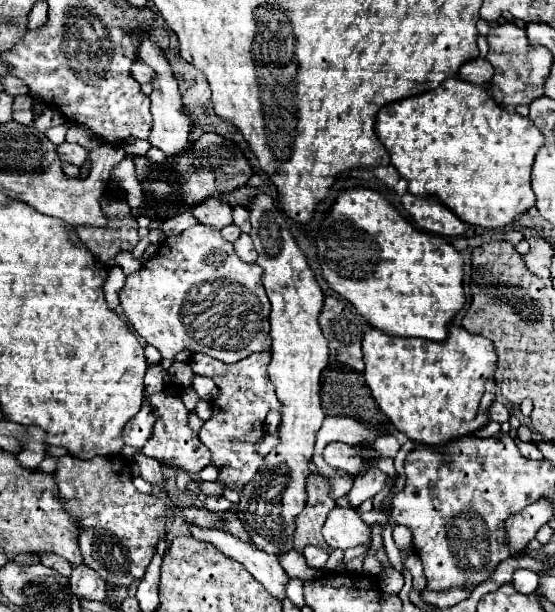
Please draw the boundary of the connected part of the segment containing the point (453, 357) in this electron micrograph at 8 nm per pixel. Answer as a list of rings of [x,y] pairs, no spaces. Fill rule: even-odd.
[[[448,325],[448,337],[444,341],[428,341],[428,339],[404,339],[390,337],[380,329],[368,329],[362,339],[364,353],[364,377],[366,383],[378,403],[378,407],[388,415],[394,427],[406,433],[414,441],[422,441],[424,445],[442,447],[452,437],[470,435],[472,431],[484,427],[488,423],[488,407],[496,395],[494,373],[498,367],[498,355],[490,339],[484,335],[474,335],[464,327]]]

